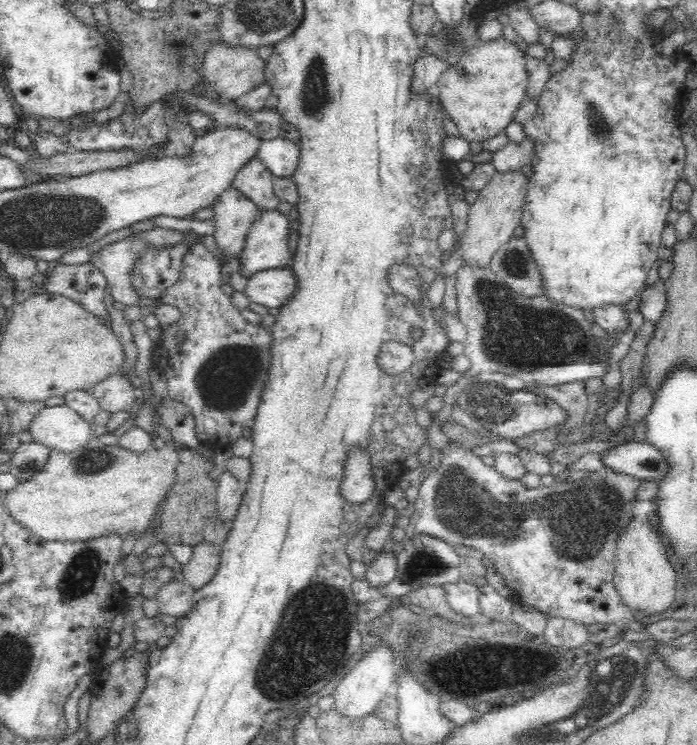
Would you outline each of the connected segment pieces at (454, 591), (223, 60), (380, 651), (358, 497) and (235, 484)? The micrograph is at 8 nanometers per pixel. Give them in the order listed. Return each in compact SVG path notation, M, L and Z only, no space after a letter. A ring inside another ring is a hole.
M462 580L460 582L446 582L446 584L442 584L442 587L446 591L447 603L458 614L471 618L480 612L479 587Z
M222 40L212 43L206 51L201 72L209 86L218 93L220 101L232 102L264 81L265 62L258 55L258 50L240 45L232 47Z
M386 643L376 645L368 651L356 664L348 668L337 684L333 692L335 699L334 707L338 709L340 715L350 719L359 719L363 716L372 714L375 706L386 695L395 693L396 690L396 665L394 665L394 653Z
M352 446L346 456L344 475L341 481L341 496L352 504L366 503L377 488L377 480L371 471L371 458L367 450Z
M228 469L222 472L217 483L218 521L226 523L233 521L242 503L245 488Z

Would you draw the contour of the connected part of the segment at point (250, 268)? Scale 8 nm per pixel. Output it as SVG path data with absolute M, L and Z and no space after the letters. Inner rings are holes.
M278 209L260 210L249 228L244 248L239 254L242 276L250 278L255 272L282 268L291 263L288 250L290 220Z

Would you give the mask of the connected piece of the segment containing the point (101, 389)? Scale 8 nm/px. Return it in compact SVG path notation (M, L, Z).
M120 373L108 376L103 382L96 384L91 392L98 400L101 410L110 413L128 413L137 399L134 386Z

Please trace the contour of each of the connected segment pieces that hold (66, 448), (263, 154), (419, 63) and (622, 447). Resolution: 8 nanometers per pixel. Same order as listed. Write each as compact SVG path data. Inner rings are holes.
M67 405L40 410L31 421L29 432L32 441L66 453L84 446L94 435L93 426Z
M282 137L262 139L256 157L264 161L272 176L291 177L300 160L300 148L298 144Z
M420 54L415 62L414 76L410 83L413 96L424 96L427 91L434 89L442 71L449 65L433 54Z
M624 441L597 455L602 466L640 481L662 479L668 472L668 459L648 441Z

